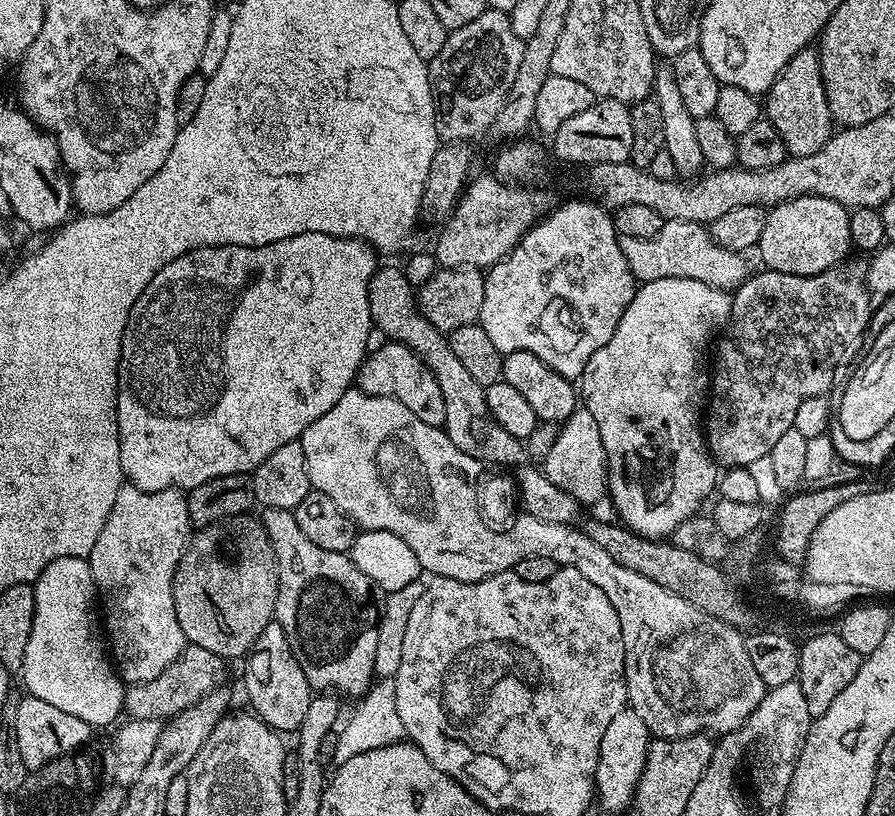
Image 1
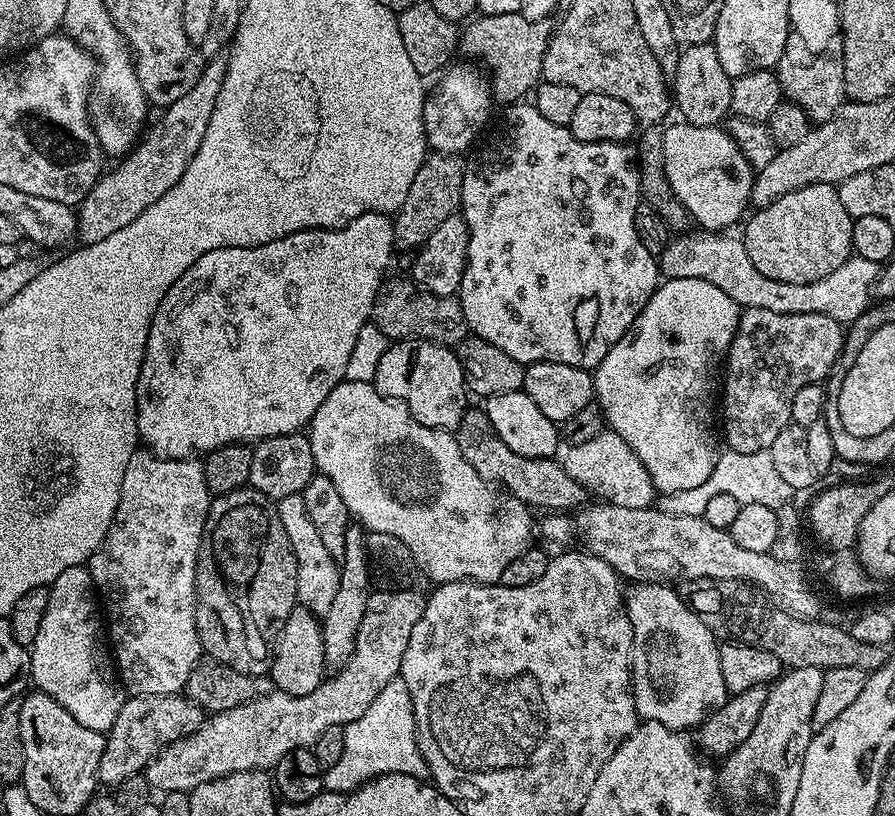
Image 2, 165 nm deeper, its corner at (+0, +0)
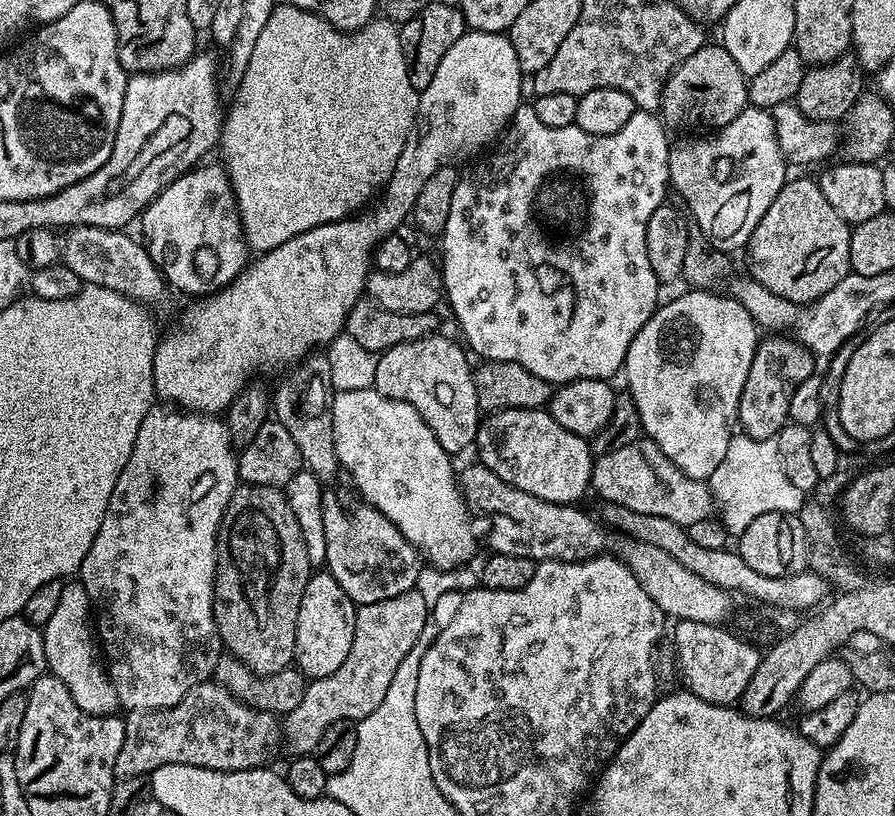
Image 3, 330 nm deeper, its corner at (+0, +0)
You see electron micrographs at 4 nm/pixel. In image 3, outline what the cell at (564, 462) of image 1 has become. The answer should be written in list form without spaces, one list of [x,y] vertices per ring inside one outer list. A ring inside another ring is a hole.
[[[647,438],[636,439],[621,449],[596,456],[590,488],[601,496],[601,501],[621,504],[638,510],[638,514],[658,514],[658,518],[670,518],[670,522],[685,526],[709,519],[714,512],[709,485],[682,474],[682,470],[662,454],[659,446]]]

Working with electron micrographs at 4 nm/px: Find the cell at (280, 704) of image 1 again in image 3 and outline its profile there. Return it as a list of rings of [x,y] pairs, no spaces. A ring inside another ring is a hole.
[[[327,570],[313,571],[302,594],[302,606],[298,606],[296,627],[295,667],[304,673],[309,681],[326,678],[346,662],[350,646],[354,643],[354,622],[357,605],[338,586],[338,582]]]

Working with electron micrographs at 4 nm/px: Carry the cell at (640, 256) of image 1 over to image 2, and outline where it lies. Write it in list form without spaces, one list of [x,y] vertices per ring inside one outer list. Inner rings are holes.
[[[689,230],[673,235],[658,257],[661,277],[664,280],[702,278],[702,282],[718,286],[722,294],[730,294],[730,298],[744,308],[774,310],[774,314],[826,314],[842,326],[852,325],[873,303],[878,266],[866,258],[853,254],[834,274],[826,274],[826,278],[818,278],[818,282],[782,282],[766,278],[766,274],[750,262],[743,239],[736,237],[735,240],[728,235],[732,234],[724,230]]]

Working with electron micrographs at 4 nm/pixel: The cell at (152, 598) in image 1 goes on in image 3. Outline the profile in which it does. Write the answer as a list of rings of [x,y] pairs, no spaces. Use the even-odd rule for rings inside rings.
[[[153,406],[146,414],[146,418],[142,418],[142,426],[138,426],[138,438],[134,438],[134,450],[130,450],[130,459],[127,460],[126,466],[122,466],[118,482],[114,482],[114,494],[110,494],[106,518],[102,518],[102,526],[98,526],[98,538],[94,538],[94,546],[90,546],[90,554],[86,554],[78,573],[79,583],[83,584],[92,603],[94,628],[98,633],[108,676],[112,679],[112,685],[118,694],[121,709],[128,712],[145,712],[169,708],[182,702],[182,698],[186,698],[186,694],[190,694],[194,686],[213,679],[216,664],[222,655],[218,626],[214,622],[216,536],[220,533],[224,511],[236,487],[238,487],[238,456],[234,451],[227,423],[223,419],[195,410],[181,410],[175,406]]]

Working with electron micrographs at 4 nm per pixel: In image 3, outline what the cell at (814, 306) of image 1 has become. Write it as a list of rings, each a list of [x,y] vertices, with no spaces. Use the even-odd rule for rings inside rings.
[[[768,334],[765,337],[757,343],[754,362],[750,362],[750,374],[746,374],[746,386],[742,386],[742,398],[736,411],[742,432],[756,440],[776,437],[789,423],[790,394],[794,394],[806,378],[814,375],[814,357],[799,339],[787,340],[784,334]]]

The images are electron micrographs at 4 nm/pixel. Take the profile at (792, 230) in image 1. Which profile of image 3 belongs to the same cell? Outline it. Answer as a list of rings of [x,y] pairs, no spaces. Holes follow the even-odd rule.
[[[789,179],[778,190],[778,198],[770,202],[770,210],[762,214],[756,229],[752,231],[746,245],[748,264],[752,279],[757,280],[766,290],[778,294],[778,298],[786,298],[797,306],[810,306],[822,294],[834,290],[842,278],[850,275],[852,263],[850,262],[850,238],[852,228],[830,207],[830,202],[822,195],[819,183],[812,180]]]

